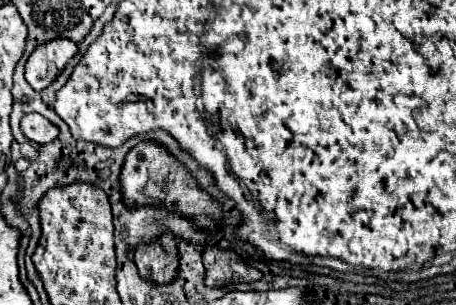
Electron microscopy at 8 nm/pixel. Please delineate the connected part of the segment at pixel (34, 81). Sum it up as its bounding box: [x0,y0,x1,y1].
[25,39,77,91]

